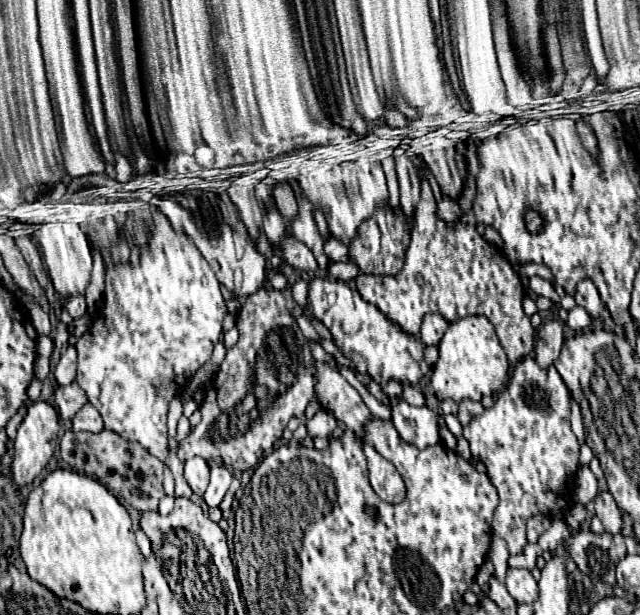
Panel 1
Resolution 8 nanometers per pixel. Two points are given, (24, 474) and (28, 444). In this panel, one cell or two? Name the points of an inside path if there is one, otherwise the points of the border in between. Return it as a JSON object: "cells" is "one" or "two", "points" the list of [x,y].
{"cells":"one","points":[[27,459]]}

